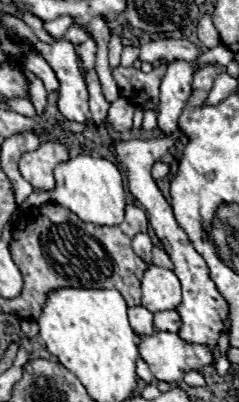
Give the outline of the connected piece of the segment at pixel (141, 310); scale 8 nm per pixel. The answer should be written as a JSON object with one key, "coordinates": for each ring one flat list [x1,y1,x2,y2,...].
{"coordinates":[[136,306,136,308,128,308,128,320,130,320,130,326,132,330,138,334,138,336,152,336,156,330,154,330,154,324,152,324,152,312,146,310,144,306]]}

